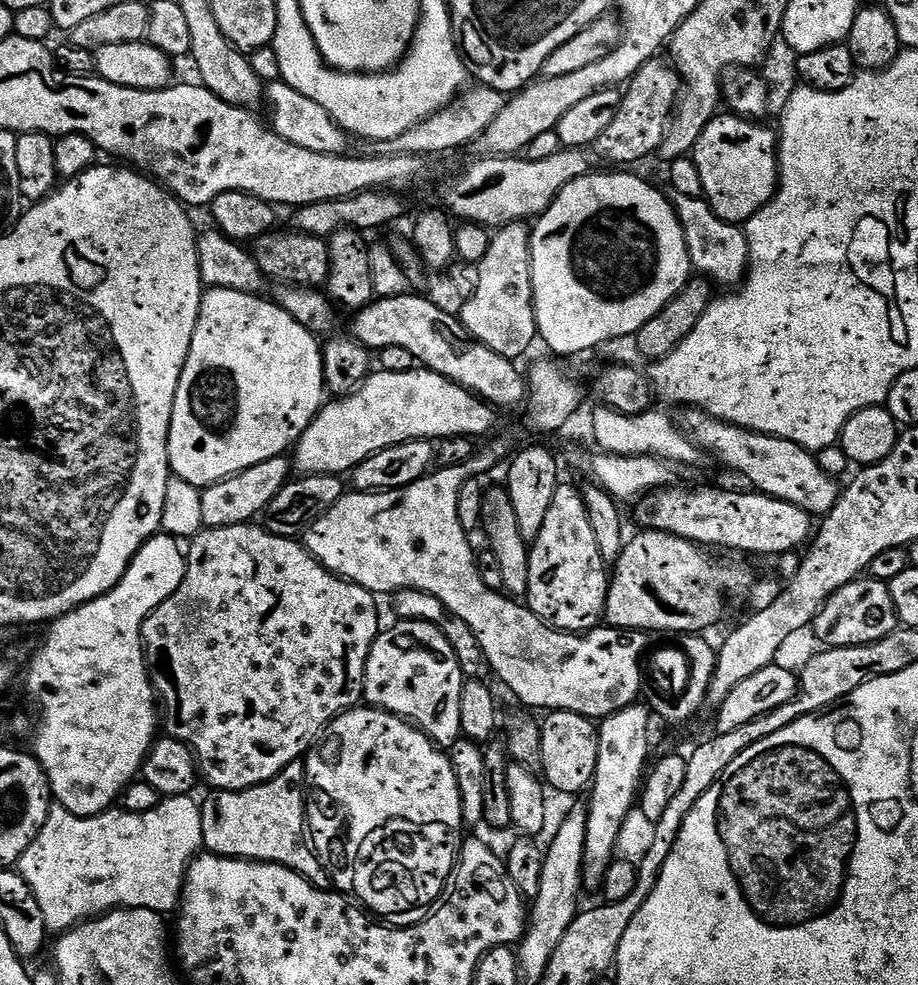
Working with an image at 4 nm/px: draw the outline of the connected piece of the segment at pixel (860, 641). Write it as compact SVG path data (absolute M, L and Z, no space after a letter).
M857 578L842 586L842 590L820 607L820 612L812 619L810 632L821 640L824 648L845 648L878 642L897 627L896 607L888 584L871 578Z

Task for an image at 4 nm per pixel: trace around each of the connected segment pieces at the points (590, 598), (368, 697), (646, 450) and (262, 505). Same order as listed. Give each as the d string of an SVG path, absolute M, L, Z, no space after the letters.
M561 482L558 490L554 490L554 502L546 510L546 522L542 522L538 538L531 541L528 557L530 580L526 603L533 614L562 632L588 632L601 627L610 572L598 550L579 487Z
M396 620L393 625L393 628L385 627L372 644L364 671L364 700L373 708L393 712L401 720L411 722L426 733L433 744L447 750L462 736L460 710L462 686L466 679L464 671L441 625L421 620Z
M603 406L597 407L592 416L592 432L601 449L615 456L655 456L657 460L671 462L673 465L696 464L702 453L679 427L664 412L649 410L637 416L623 416L621 412Z
M287 455L275 456L266 458L266 462L262 462L258 466L250 466L250 470L242 470L222 482L203 489L201 491L203 527L225 528L226 526L253 523L267 510L270 502L274 502L274 498L279 492L290 483L293 472L293 461Z

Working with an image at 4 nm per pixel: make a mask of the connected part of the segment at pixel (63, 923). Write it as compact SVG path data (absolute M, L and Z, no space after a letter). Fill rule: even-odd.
M191 795L169 796L161 799L160 804L154 810L146 810L142 814L134 814L133 812L125 812L123 810L109 810L107 812L100 812L96 816L75 816L70 810L53 806L48 811L46 826L42 826L38 838L34 838L34 842L30 842L30 846L22 854L18 865L20 876L26 878L30 890L34 890L34 898L38 898L38 906L42 906L42 918L46 922L49 933L63 934L69 932L76 925L82 924L86 920L103 916L105 912L118 908L145 908L146 910L154 910L161 914L175 913L179 909L184 894L184 879L188 873L188 868L193 860L196 859L201 849L204 848L202 814L200 813L201 805L199 803L195 804L192 799Z

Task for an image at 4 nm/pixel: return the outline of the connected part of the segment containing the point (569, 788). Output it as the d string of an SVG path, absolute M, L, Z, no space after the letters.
M573 712L547 713L540 725L542 734L542 758L540 768L547 787L556 792L580 792L591 785L596 767L598 766L598 738L600 733L597 725L586 716Z

